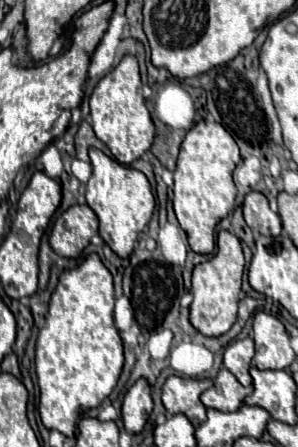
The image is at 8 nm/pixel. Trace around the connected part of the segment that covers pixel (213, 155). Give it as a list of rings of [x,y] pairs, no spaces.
[[[198,121],[186,133],[174,171],[174,211],[194,253],[208,255],[214,251],[216,225],[234,209],[236,187],[232,181],[232,171],[241,160],[236,141],[220,123]]]

